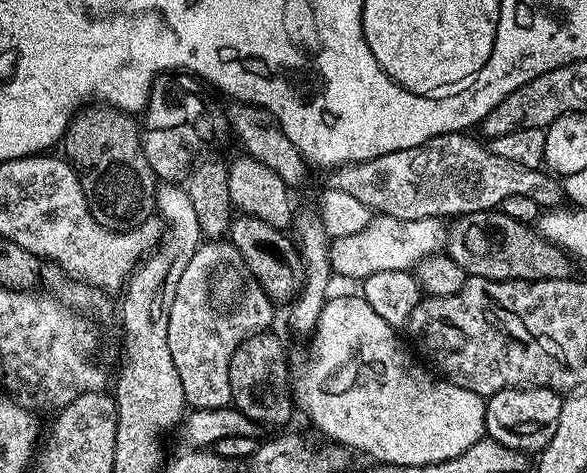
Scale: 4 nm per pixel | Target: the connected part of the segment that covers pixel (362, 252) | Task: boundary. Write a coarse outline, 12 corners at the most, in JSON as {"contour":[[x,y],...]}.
{"contour":[[378,214],[330,240],[330,267],[355,282],[405,272],[446,246],[438,218]]}

